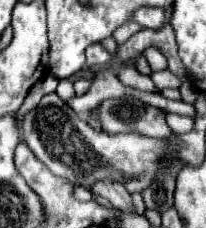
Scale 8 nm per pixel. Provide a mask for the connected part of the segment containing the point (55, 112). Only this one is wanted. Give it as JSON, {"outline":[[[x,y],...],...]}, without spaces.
{"outline":[[[46,94],[40,104],[22,118],[22,140],[52,174],[80,186],[90,186],[98,178],[112,178],[124,184],[130,194],[150,186],[156,174],[156,158],[164,150],[162,140],[152,140],[140,134],[112,136],[92,130],[90,124],[86,124],[62,98],[58,98],[58,94]]]}

